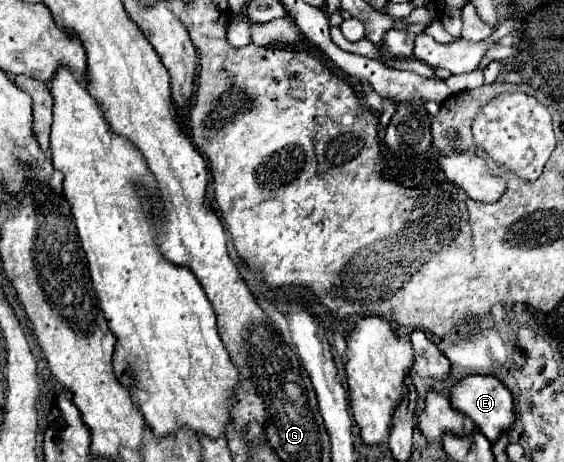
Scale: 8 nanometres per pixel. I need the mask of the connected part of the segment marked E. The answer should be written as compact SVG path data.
M466 376L450 392L450 404L454 410L468 416L476 428L494 444L502 434L510 432L514 426L514 404L512 394L492 376Z

